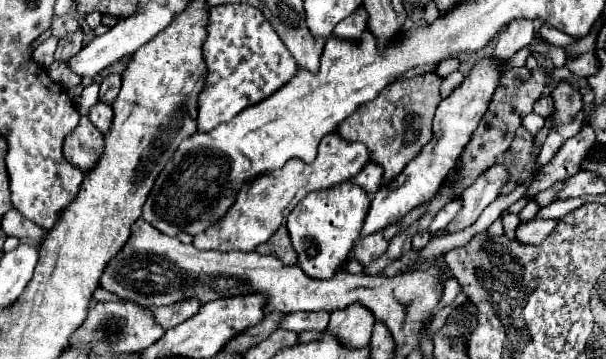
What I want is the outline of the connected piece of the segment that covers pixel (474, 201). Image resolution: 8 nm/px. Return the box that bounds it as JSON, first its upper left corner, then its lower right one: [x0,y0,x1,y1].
[445,163,505,233]

